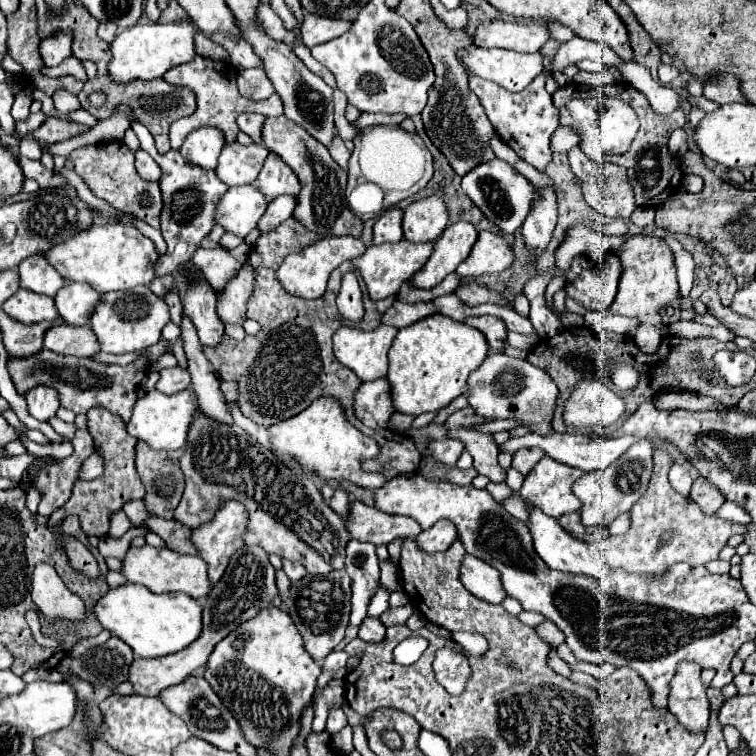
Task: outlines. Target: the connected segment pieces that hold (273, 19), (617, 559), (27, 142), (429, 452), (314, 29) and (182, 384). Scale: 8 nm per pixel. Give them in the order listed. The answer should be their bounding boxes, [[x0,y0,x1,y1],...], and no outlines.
[[257,4,296,47],[595,450,745,574],[19,136,41,160],[423,438,465,466],[301,12,351,48],[157,368,191,394]]

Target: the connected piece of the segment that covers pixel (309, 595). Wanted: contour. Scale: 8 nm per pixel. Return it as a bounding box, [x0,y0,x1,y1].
[285,570,351,662]

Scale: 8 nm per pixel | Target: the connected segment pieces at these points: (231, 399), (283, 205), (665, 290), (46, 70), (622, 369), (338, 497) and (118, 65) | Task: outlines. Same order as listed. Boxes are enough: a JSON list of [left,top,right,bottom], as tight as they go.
[[221,382,239,406],[257,194,297,234],[611,234,681,354],[42,56,88,83],[611,366,639,390],[329,490,349,516],[109,20,197,82]]

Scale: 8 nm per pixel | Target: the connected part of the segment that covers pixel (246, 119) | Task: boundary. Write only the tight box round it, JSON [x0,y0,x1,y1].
[237,112,265,144]

